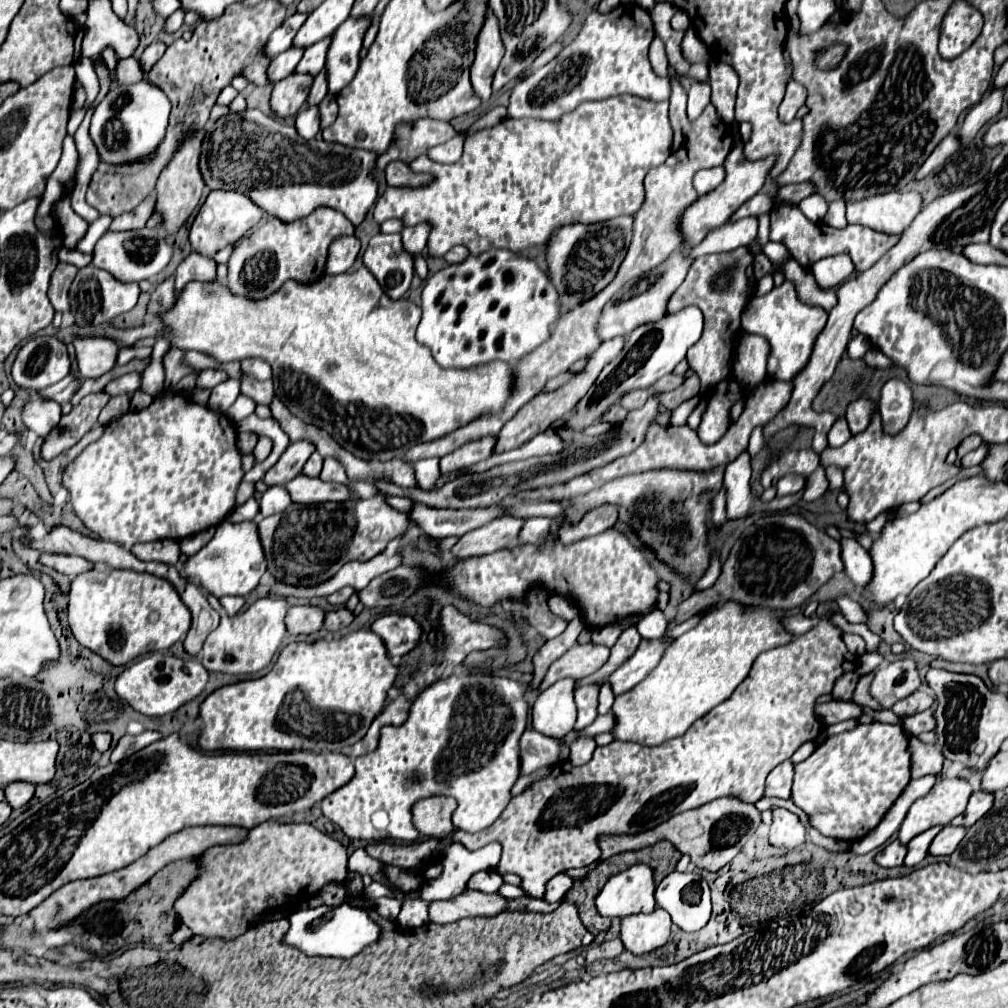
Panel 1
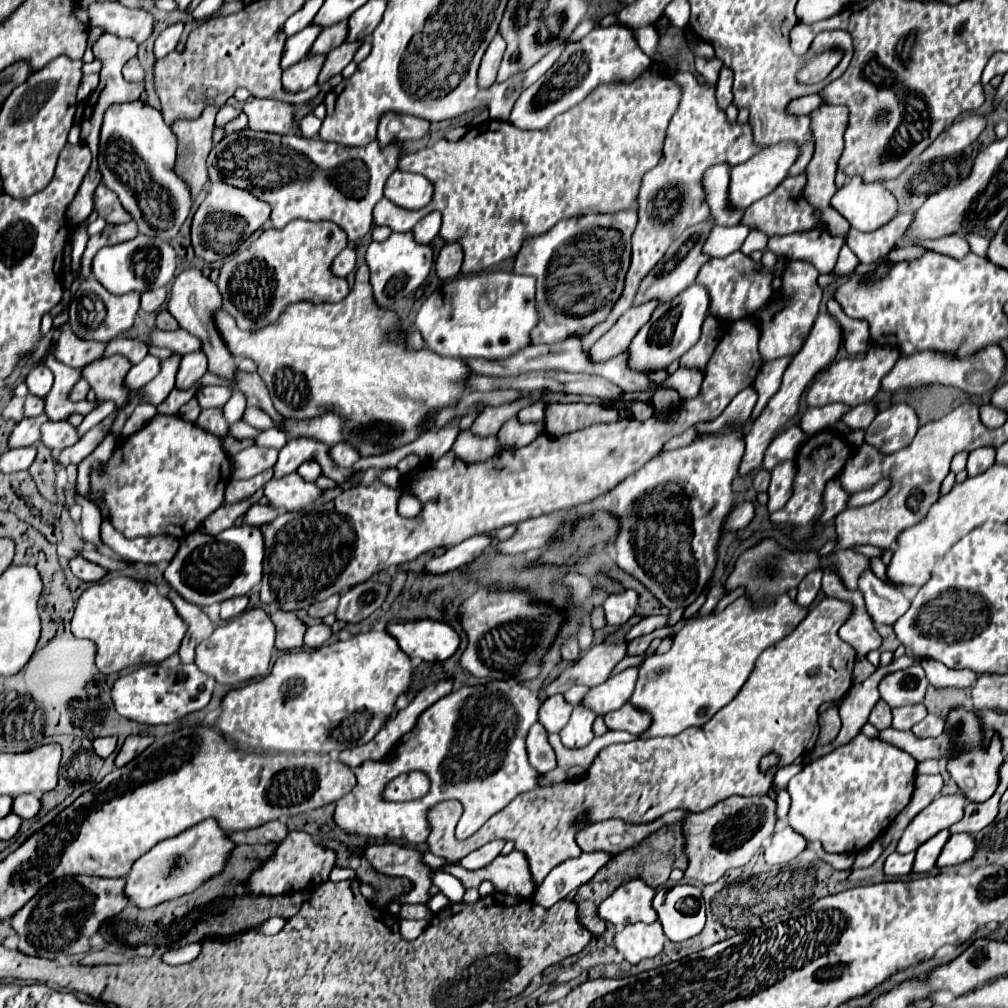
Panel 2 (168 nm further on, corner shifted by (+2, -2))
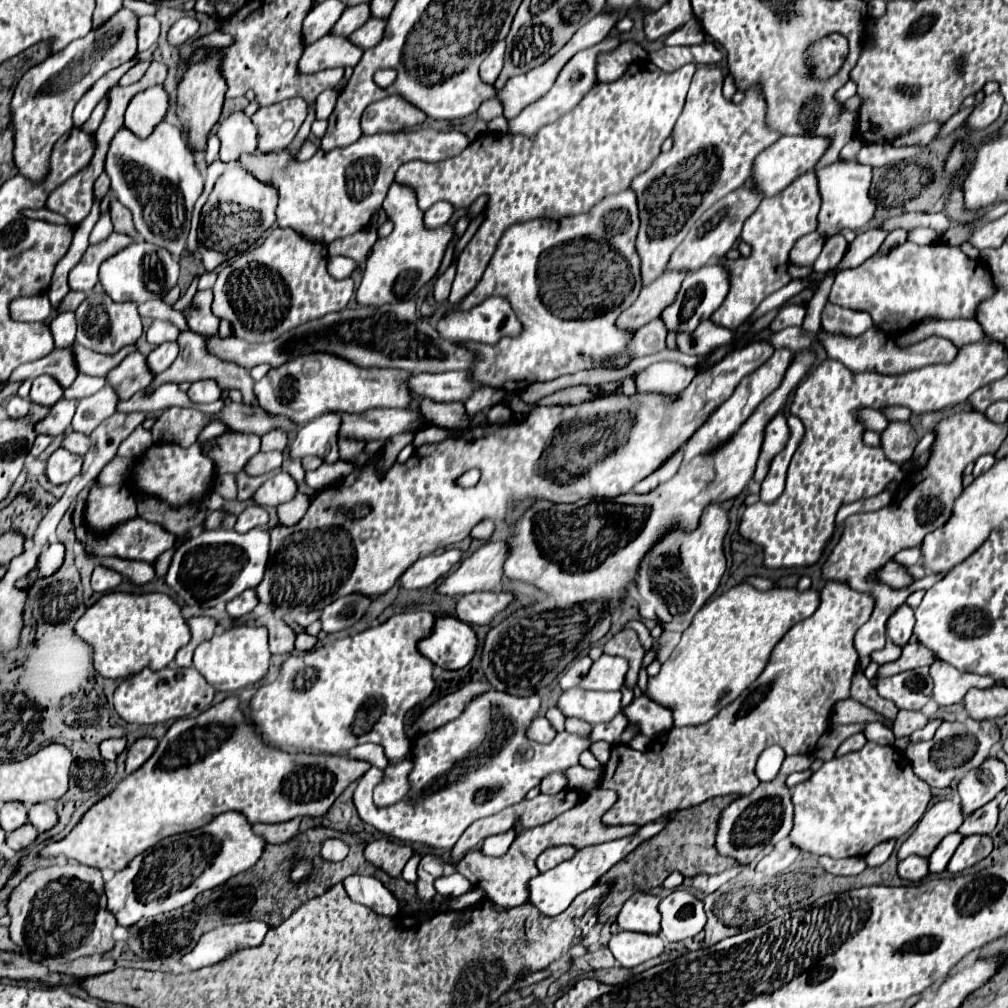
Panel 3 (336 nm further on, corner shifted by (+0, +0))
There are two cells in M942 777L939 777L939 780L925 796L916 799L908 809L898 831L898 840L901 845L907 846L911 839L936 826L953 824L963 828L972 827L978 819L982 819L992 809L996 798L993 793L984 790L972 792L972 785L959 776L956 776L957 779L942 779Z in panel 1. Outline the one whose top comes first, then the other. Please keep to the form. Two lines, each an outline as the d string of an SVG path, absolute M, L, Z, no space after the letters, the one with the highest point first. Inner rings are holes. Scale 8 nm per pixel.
M956 776L957 779L942 779L942 777L939 777L939 780L935 782L933 788L925 796L916 799L911 808L908 809L907 815L898 831L898 840L901 845L907 846L911 839L916 838L917 835L930 828L952 824L952 820L966 810L969 796L972 794L972 785L959 776Z
M975 791L969 796L966 810L952 820L954 826L972 827L978 819L982 819L992 809L996 795L987 791Z

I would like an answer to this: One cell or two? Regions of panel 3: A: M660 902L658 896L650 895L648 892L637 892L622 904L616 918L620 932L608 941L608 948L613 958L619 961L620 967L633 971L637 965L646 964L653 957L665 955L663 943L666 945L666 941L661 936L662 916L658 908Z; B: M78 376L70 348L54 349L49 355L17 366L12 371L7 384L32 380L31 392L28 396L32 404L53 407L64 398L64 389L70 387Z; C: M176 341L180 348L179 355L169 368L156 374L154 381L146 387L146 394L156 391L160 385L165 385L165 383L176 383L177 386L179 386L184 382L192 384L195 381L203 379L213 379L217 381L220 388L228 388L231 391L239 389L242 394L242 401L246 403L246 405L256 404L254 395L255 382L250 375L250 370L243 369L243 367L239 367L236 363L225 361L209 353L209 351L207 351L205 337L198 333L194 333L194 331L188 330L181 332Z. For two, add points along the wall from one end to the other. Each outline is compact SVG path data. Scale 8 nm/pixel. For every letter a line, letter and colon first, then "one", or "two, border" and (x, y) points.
A: two, border (620, 931), (631, 930), (649, 934), (660, 934)
B: two, border (32, 380), (41, 374), (47, 374), (63, 389)
C: one

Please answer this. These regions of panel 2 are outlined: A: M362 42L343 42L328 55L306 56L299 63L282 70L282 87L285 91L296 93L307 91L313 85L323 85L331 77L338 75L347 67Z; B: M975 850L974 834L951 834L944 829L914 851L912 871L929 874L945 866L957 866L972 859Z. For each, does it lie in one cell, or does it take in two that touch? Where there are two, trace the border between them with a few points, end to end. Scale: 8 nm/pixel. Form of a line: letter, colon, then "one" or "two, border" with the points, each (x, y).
A: two, border (326, 55), (317, 76), (317, 83)
B: two, border (951, 834), (938, 854), (935, 862), (936, 868)

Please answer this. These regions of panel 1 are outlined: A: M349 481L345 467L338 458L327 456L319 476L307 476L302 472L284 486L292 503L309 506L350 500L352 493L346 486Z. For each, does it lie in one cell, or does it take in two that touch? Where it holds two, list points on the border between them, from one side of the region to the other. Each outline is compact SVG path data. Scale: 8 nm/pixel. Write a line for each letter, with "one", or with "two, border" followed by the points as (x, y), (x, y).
A: two, border (317, 476), (326, 481), (346, 484)

